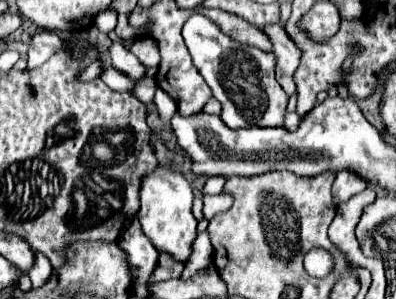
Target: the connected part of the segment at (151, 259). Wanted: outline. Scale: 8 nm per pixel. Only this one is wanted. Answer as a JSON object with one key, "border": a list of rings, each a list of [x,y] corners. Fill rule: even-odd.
{"border":[[[134,217],[122,237],[118,239],[120,249],[124,249],[128,257],[128,267],[132,269],[132,281],[146,283],[158,263],[158,251],[142,233],[138,217]]]}

